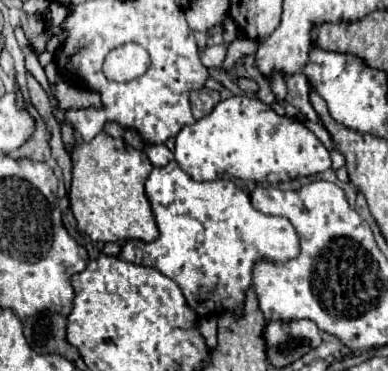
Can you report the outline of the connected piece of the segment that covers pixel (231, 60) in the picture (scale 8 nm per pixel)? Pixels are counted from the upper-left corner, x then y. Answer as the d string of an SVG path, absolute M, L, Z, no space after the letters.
M248 38L245 39L235 39L229 46L227 46L227 58L223 62L223 68L229 68L233 66L241 56L247 56L255 54L257 50L257 44Z

